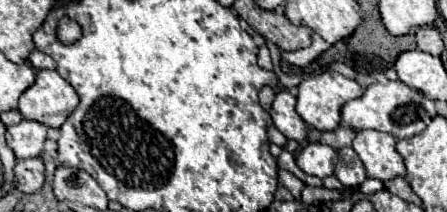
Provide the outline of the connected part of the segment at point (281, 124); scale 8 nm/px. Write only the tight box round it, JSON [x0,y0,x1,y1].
[272,90,306,142]

